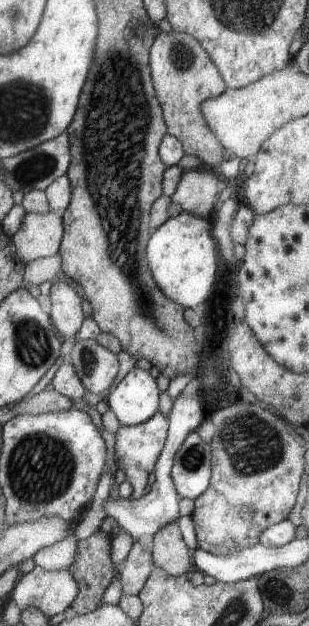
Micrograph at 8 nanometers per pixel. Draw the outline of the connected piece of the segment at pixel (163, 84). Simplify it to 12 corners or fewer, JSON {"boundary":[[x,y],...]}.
{"boundary":[[161,32],[152,80],[168,134],[217,170],[202,103],[229,88],[191,34]]}

